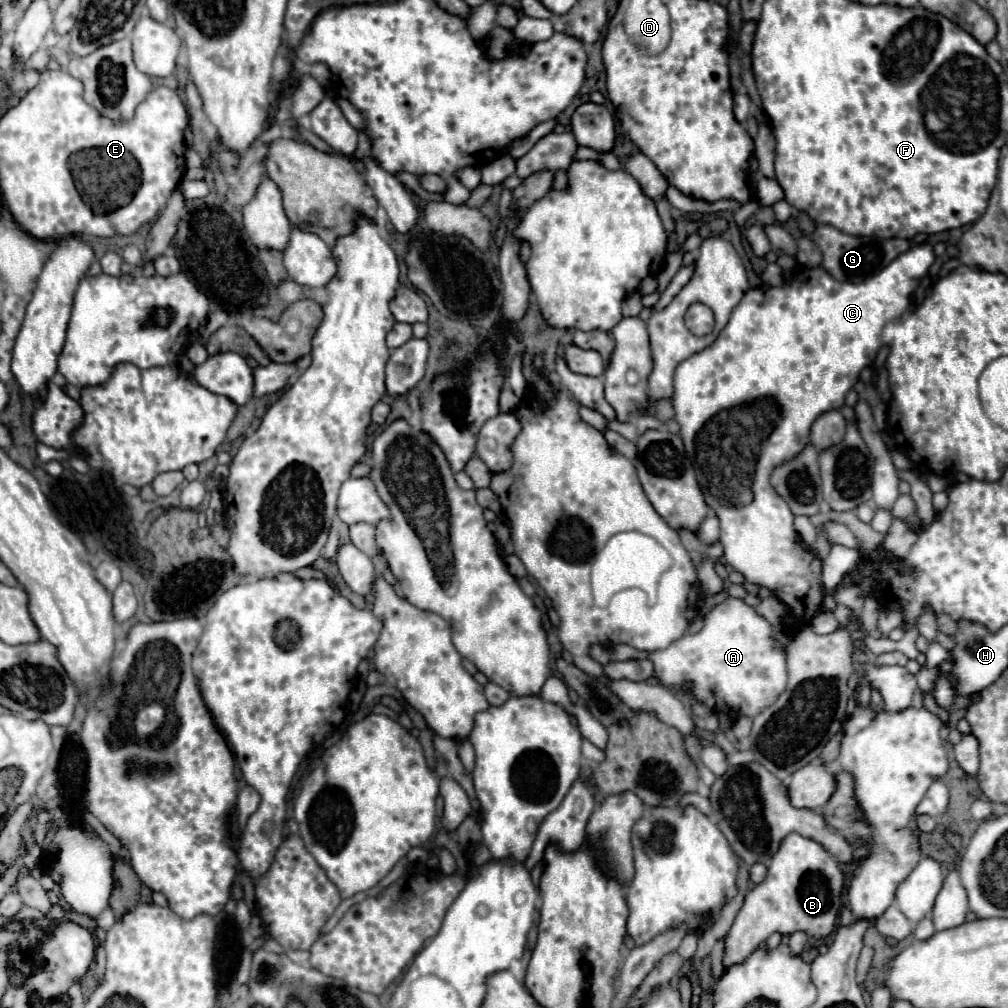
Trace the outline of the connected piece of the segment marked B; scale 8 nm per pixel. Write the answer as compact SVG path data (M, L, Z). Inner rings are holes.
M796 833L784 837L780 851L770 861L764 881L746 893L744 905L726 935L724 963L734 965L744 961L774 931L782 935L792 935L794 931L806 931L812 937L830 935L842 907L842 887L842 867L820 843Z

